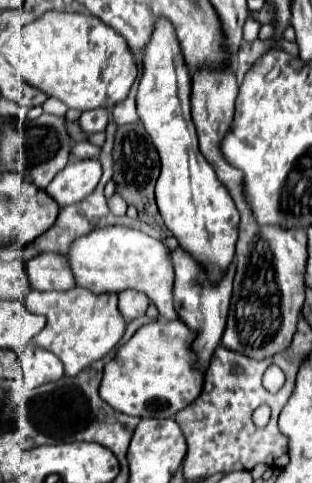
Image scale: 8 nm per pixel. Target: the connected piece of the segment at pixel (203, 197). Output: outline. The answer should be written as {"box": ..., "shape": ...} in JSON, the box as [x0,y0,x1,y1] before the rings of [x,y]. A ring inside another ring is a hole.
{"box":[138,19,238,281],"shape":[[[158,19],[156,31],[144,51],[144,73],[138,85],[138,115],[152,137],[162,171],[156,183],[156,203],[164,225],[178,237],[180,245],[208,267],[212,281],[232,263],[238,239],[238,209],[230,193],[218,181],[212,165],[198,149],[198,137],[190,115],[190,71],[182,59],[174,27]]]}

